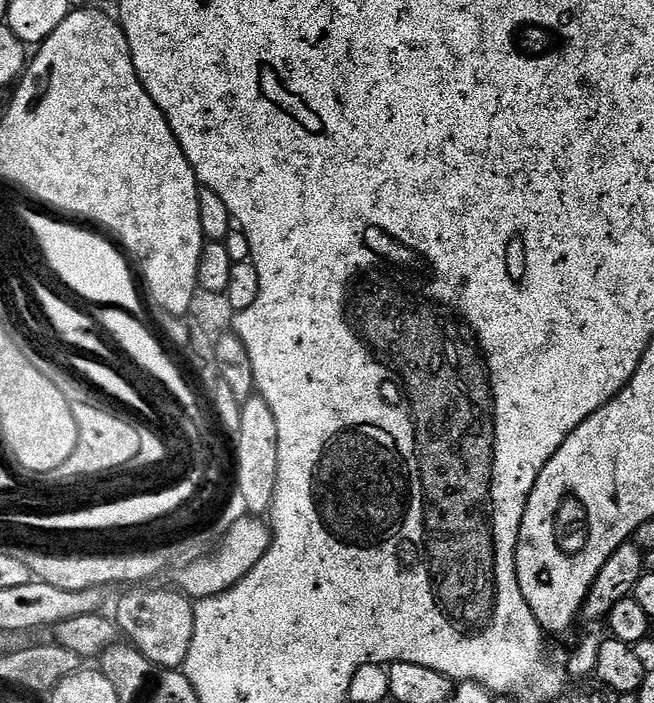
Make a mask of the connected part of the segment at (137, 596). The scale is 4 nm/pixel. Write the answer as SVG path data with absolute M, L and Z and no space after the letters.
M144 586L139 590L128 590L124 597L121 598L120 601L116 604L116 613L114 613L114 619L116 622L116 627L122 633L123 639L127 641L127 643L131 644L133 648L137 648L137 650L145 656L147 660L150 662L154 662L160 668L174 668L177 670L183 669L184 663L186 662L186 658L190 654L190 642L194 638L194 604L189 597L185 596L183 592L179 590L173 590L171 587L168 588L152 588L156 586Z

